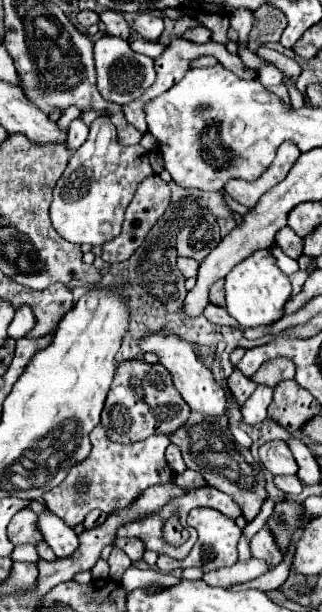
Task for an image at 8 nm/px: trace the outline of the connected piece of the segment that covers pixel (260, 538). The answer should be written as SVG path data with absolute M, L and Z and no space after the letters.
M264 526L262 530L258 530L258 534L252 538L250 542L250 550L252 550L252 556L254 558L262 558L270 564L270 568L274 568L280 560L282 560L282 554L280 554L280 546L276 544L276 538L274 534L268 530L268 526Z

